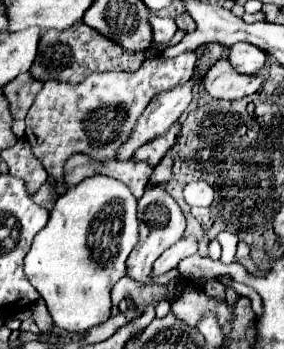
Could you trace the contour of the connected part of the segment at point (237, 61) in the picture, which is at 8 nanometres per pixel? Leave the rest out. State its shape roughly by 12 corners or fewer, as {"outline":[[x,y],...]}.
{"outline":[[252,44],[230,46],[228,60],[240,74],[258,74],[266,52]]}

